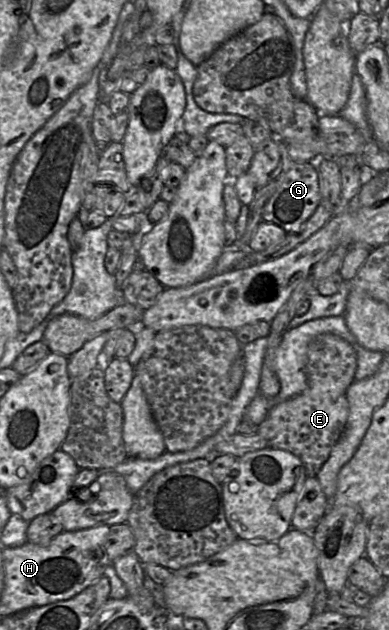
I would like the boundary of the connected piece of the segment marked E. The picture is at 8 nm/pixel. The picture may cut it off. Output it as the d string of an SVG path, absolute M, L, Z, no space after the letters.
M322 333L310 341L307 357L307 387L302 393L273 406L264 421L258 426L257 433L268 442L269 447L288 451L297 456L304 464L307 477L316 477L344 431L349 414L346 392L354 381L357 354L353 346L346 340L331 333Z

